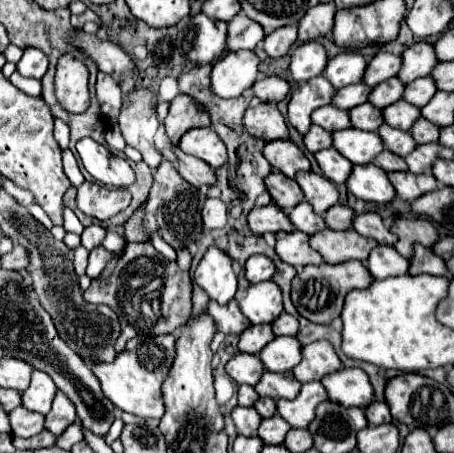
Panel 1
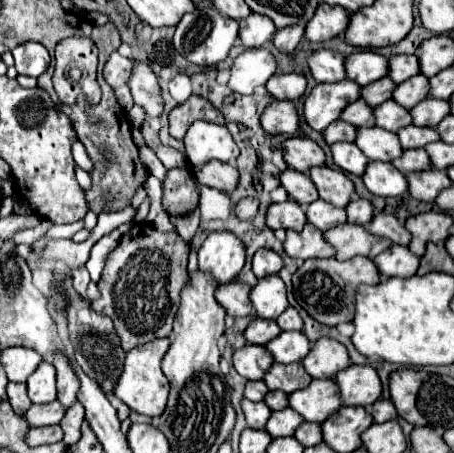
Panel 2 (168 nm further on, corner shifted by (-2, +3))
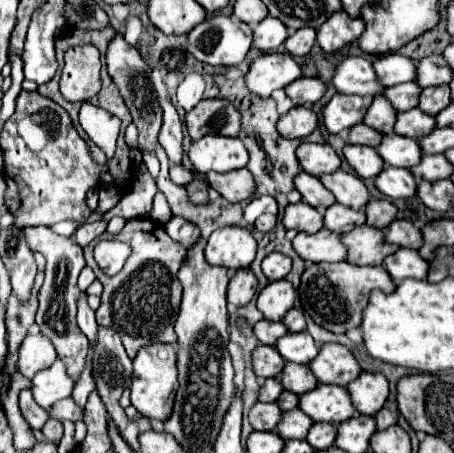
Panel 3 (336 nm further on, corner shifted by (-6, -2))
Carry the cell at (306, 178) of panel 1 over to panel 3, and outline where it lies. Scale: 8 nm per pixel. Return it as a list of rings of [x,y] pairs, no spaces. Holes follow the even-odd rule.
[[[339,169],[335,173],[321,175],[319,179],[333,193],[335,201],[349,209],[361,209],[369,201],[369,191],[357,175],[351,175]]]

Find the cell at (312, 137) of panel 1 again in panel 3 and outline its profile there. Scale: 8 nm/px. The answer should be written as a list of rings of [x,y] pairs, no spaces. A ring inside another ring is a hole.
[[[359,123],[355,127],[349,129],[349,135],[347,135],[347,143],[353,143],[353,145],[369,145],[369,147],[377,147],[379,145],[379,139],[383,135],[381,133],[375,133],[371,127]]]

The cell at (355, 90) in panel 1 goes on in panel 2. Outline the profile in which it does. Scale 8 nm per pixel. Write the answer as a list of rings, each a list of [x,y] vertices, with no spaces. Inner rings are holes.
[[[381,78],[377,82],[371,82],[367,86],[363,86],[361,90],[361,98],[369,104],[369,106],[379,106],[381,102],[391,100],[391,92],[395,90],[395,82],[391,82],[391,78]]]

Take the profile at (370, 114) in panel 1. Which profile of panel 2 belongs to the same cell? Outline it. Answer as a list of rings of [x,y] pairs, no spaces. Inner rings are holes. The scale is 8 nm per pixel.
[[[389,100],[389,102],[383,102],[381,106],[377,106],[375,108],[375,118],[377,118],[377,126],[381,126],[385,130],[391,130],[391,132],[397,132],[403,126],[413,124],[409,110],[399,106],[395,100]]]

